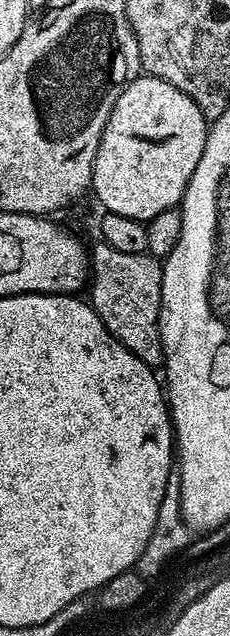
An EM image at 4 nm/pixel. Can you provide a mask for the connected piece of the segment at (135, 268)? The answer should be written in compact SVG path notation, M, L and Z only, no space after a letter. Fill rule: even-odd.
M96 242L90 248L90 288L92 308L102 318L102 326L130 354L153 366L163 365L164 351L160 337L160 299L162 298L161 261L147 254L125 254L114 246Z

